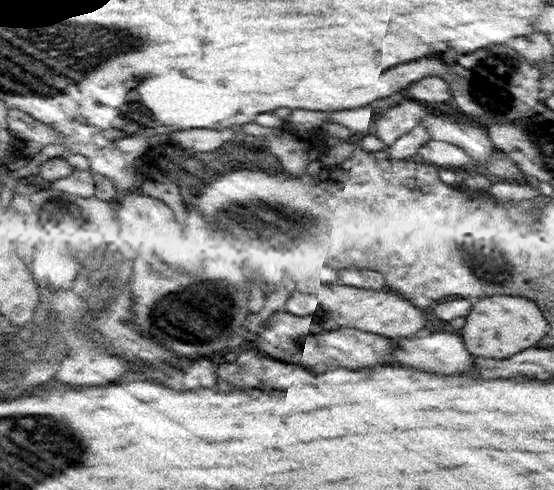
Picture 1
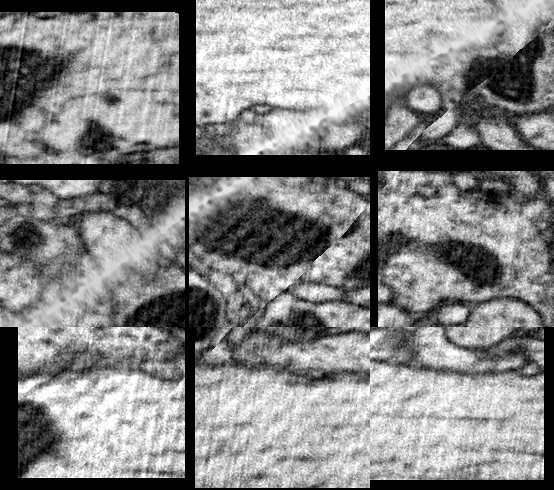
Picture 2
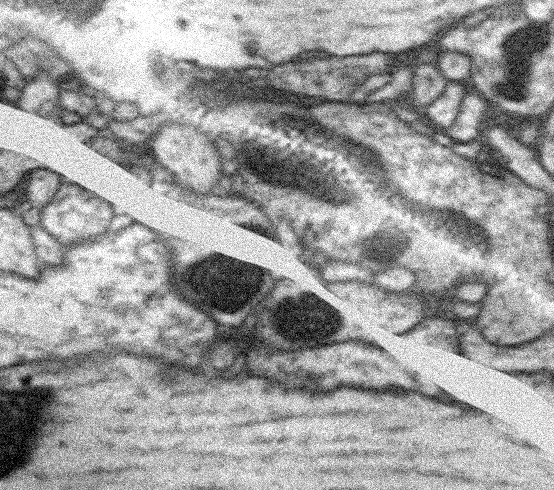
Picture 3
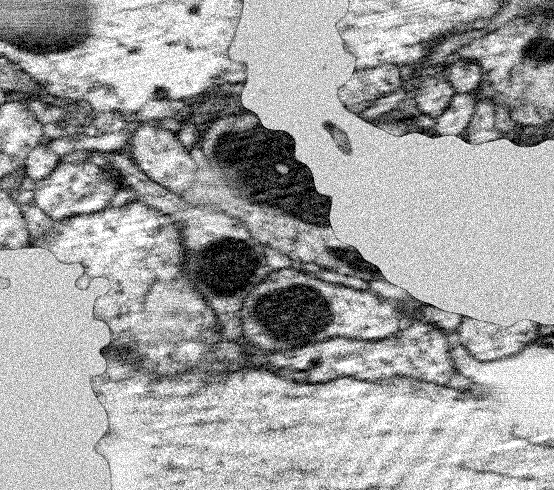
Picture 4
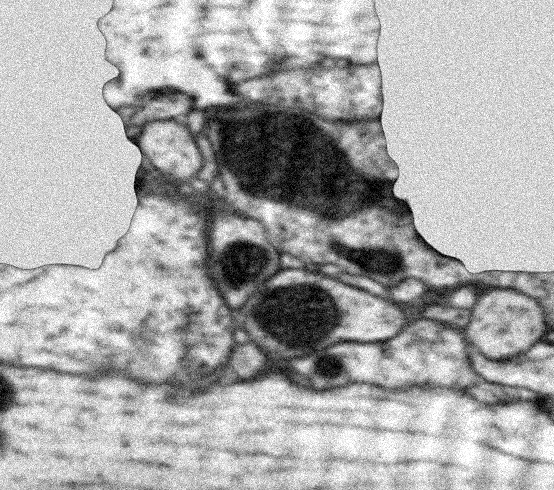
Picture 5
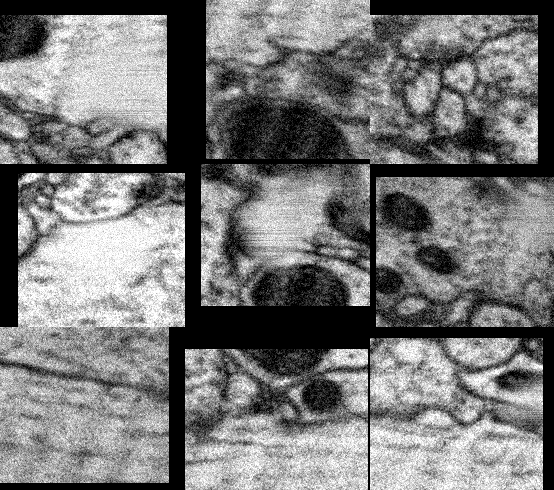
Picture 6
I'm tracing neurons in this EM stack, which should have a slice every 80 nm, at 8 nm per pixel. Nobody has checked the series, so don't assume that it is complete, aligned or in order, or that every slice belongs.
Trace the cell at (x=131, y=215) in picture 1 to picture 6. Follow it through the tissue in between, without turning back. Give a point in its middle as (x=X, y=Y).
(x=141, y=157)

